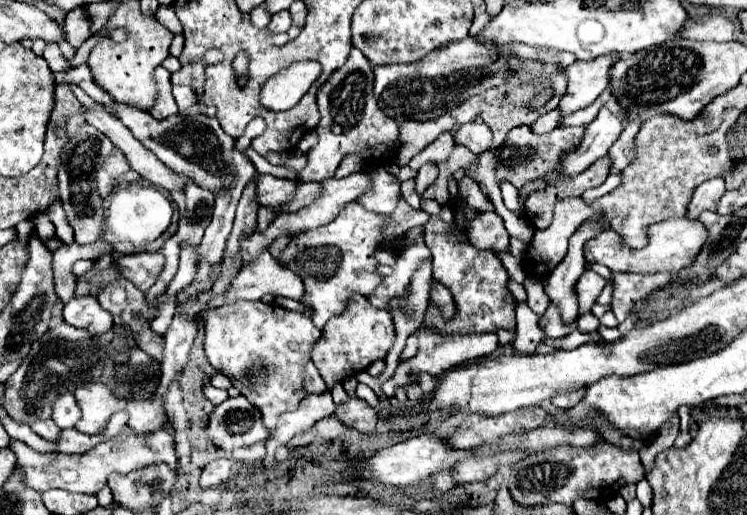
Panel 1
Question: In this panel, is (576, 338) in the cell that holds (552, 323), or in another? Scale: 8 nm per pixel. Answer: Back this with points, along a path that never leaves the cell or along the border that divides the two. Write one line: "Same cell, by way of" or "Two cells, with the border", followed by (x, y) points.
Two cells, with the border (548, 338), (561, 338), (570, 335), (577, 328)

